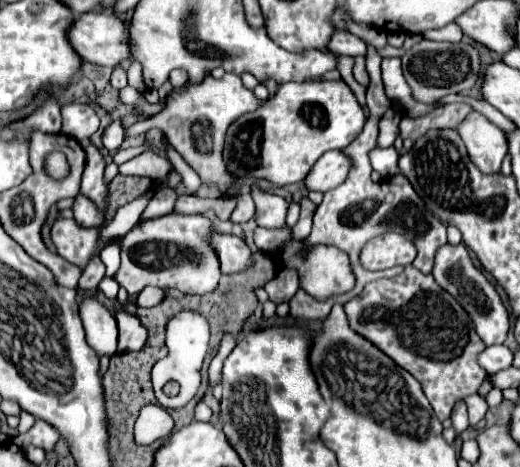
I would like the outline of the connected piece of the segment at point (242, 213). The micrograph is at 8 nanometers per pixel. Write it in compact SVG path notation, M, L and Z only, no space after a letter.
M242 194L242 196L236 196L236 200L238 200L238 206L236 206L236 210L234 210L234 214L232 214L230 220L238 222L238 224L244 224L244 222L252 220L254 212L256 212L252 196L250 194Z

